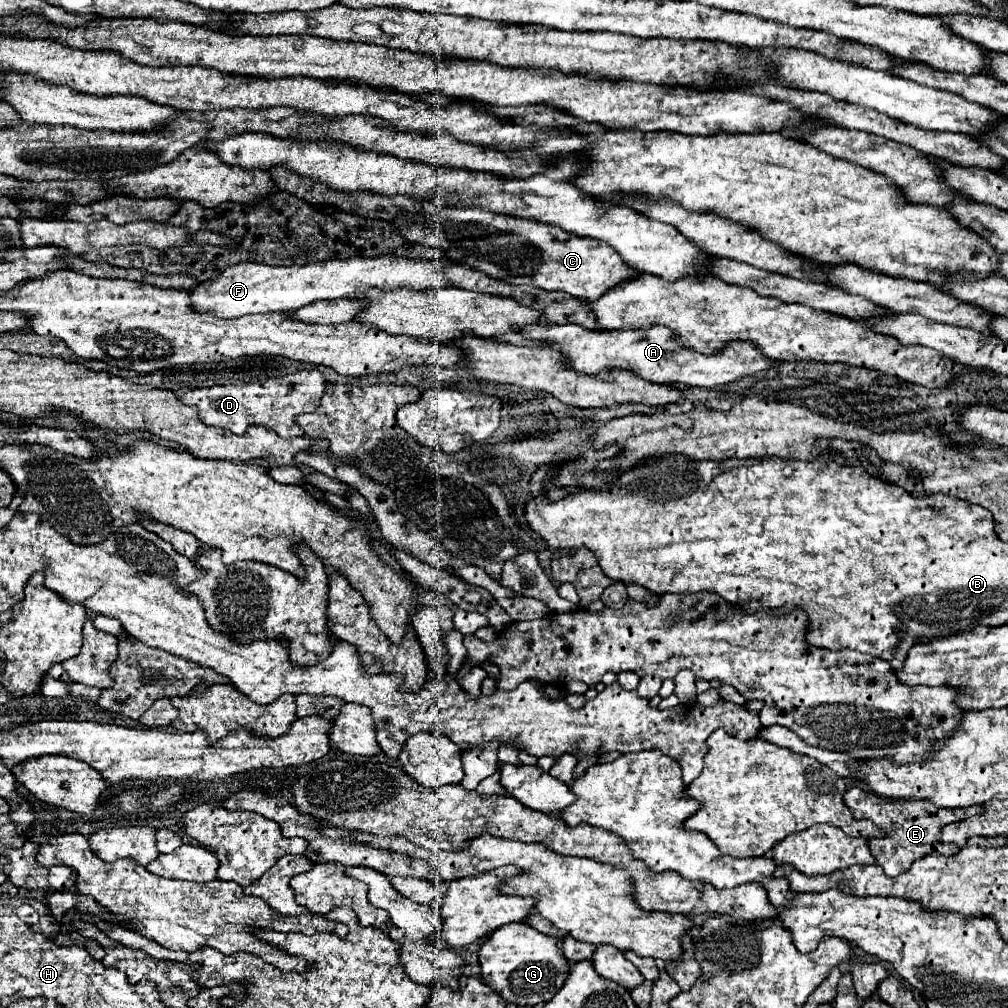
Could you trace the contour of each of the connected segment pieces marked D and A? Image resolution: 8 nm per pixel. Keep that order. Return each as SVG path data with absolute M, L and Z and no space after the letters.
M317 369L297 371L293 375L265 379L265 383L243 383L235 385L217 385L187 391L181 401L187 405L195 405L199 409L199 421L211 427L223 427L231 433L243 435L249 425L263 425L275 431L279 437L295 437L305 435L303 429L295 423L295 415L315 411L319 407L321 395L325 391L325 379Z
M531 325L531 327L523 327L521 329L523 335L533 335L533 339L541 339L541 341L549 341L553 347L557 347L565 357L571 359L571 367L575 371L583 371L583 373L601 373L601 371L611 371L611 369L619 369L619 371L631 371L647 381L653 383L663 383L663 385L685 385L685 387L723 387L727 383L757 375L761 371L767 371L773 367L773 361L769 357L765 357L763 353L759 353L759 349L747 341L733 341L731 345L727 345L723 349L723 353L717 355L703 355L693 351L691 347L675 341L675 333L667 327L649 327L649 329L635 329L635 331L589 331L581 325Z

